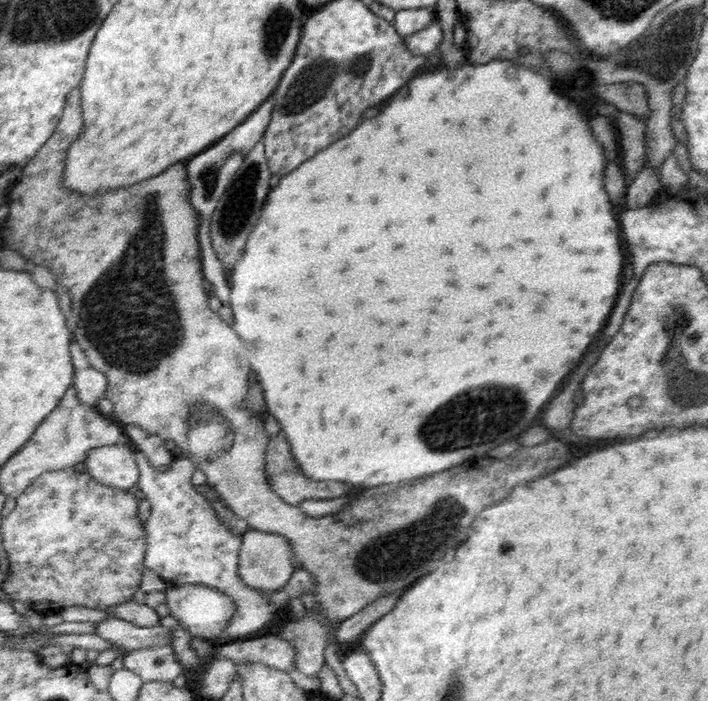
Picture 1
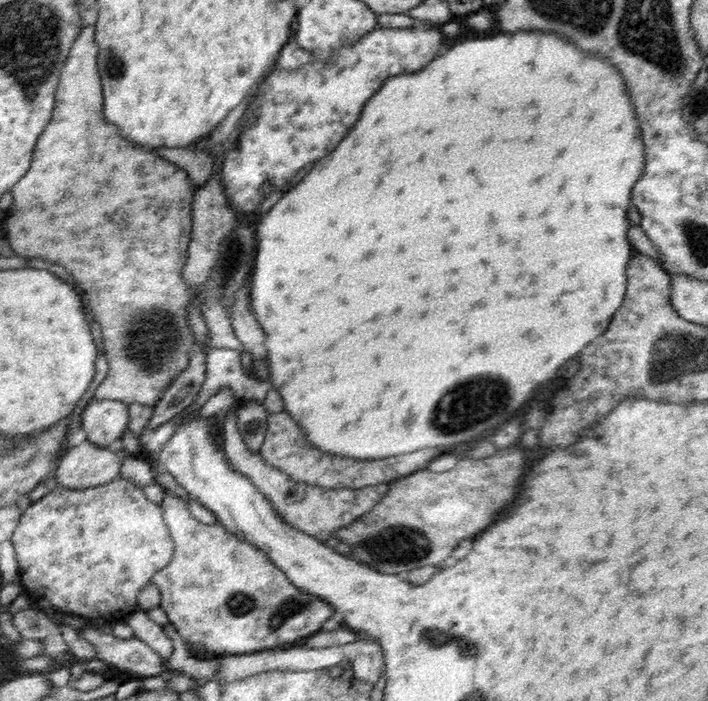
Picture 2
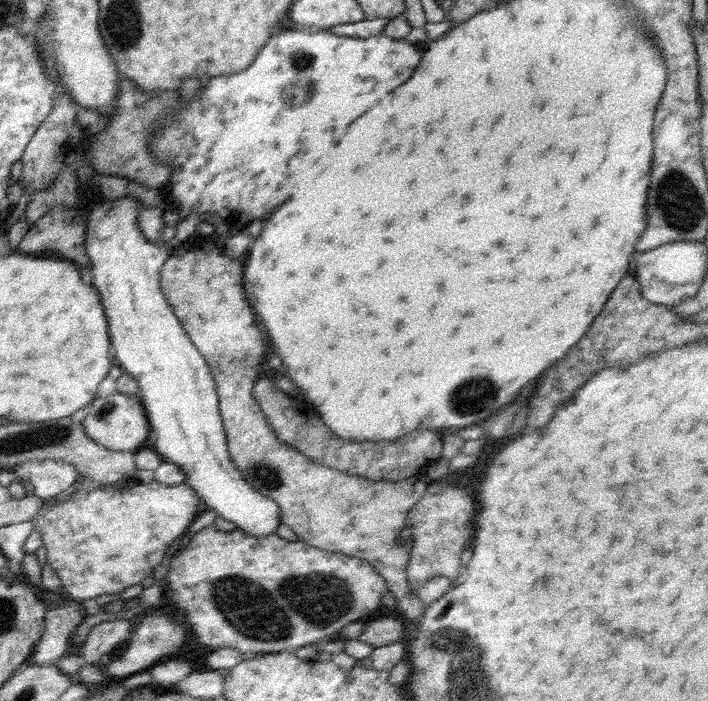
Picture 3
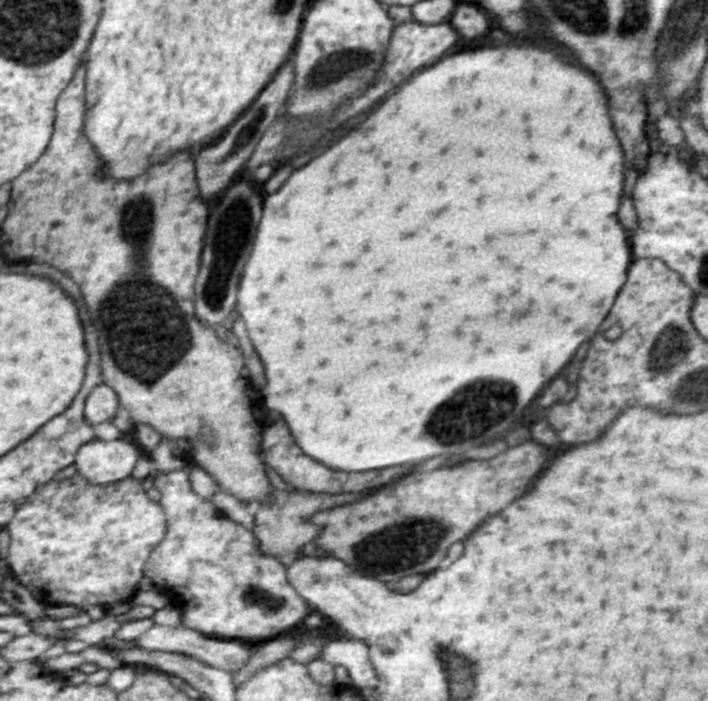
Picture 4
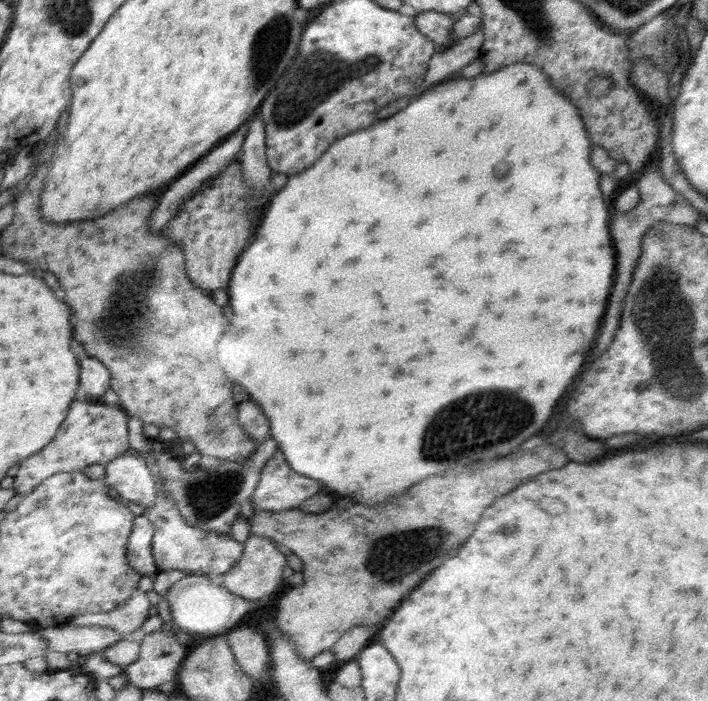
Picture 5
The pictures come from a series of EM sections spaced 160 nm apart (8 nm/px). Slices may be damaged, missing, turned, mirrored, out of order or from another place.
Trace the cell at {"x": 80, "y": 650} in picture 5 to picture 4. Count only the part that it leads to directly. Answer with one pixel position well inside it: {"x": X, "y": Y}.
{"x": 230, "y": 656}

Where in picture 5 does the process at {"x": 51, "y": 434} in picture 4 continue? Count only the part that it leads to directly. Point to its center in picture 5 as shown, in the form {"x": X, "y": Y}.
{"x": 94, "y": 433}

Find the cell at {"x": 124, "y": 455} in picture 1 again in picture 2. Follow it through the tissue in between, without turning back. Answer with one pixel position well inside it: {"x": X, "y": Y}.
{"x": 86, "y": 466}

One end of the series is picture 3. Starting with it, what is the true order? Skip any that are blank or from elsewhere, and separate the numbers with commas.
3, 2, 4, 1, 5

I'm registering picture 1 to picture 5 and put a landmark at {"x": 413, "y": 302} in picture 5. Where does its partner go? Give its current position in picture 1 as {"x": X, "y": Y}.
{"x": 419, "y": 301}

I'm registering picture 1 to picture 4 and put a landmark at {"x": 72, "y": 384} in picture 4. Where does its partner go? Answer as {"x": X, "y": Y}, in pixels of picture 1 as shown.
{"x": 65, "y": 379}

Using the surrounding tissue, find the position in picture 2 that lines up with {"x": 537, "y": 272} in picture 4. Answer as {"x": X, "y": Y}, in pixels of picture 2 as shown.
{"x": 534, "y": 268}

